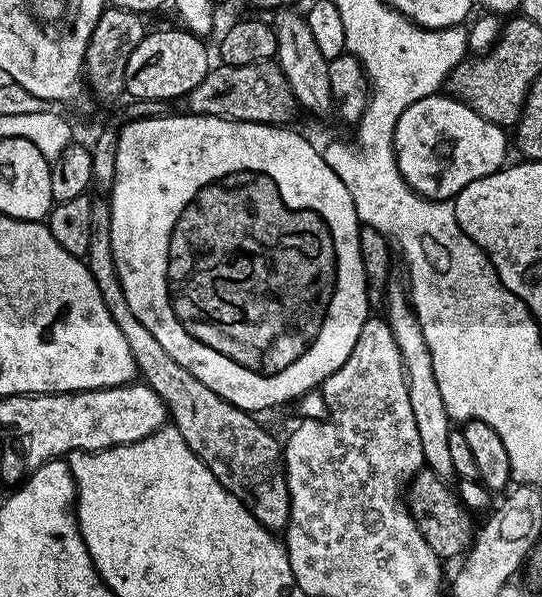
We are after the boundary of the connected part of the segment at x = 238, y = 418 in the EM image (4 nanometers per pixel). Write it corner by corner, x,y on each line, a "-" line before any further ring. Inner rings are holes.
107,197
92,198
90,248
86,255
86,261
90,276
94,276
94,284
98,284
98,292
102,292
102,300
106,304
110,316
114,316
114,324
118,324
118,328
122,328
122,336
126,336
126,345
130,348
130,356
134,356
134,364
139,377
144,385
154,388
154,392
158,392
158,396
162,396
162,400
168,405
171,425
175,426
178,432
182,432
182,440
186,440
190,452
194,452
194,456
198,456
198,460
202,460
202,464
206,464
206,468
210,468
210,472
214,472
214,476
220,481
222,488
226,488
235,498
242,500
249,512
267,530
283,531
287,527
290,516
290,492
282,469
284,451
281,439
278,440
270,431
263,430
252,419
255,417
249,411
239,410
234,404
222,400
222,396
210,392
210,388
206,388
206,384
202,384
202,380
198,380
198,376
190,376
190,372
186,372
186,368
182,368
182,364
178,364
178,360
174,360
174,356
170,356
170,352
166,352
166,348
162,348
162,344
158,344
158,340
154,340
150,328
146,328
146,324
142,324
138,320
138,316
134,316
134,312
130,312
130,304
126,304
124,289
118,280
114,252
110,248
111,211
112,208

